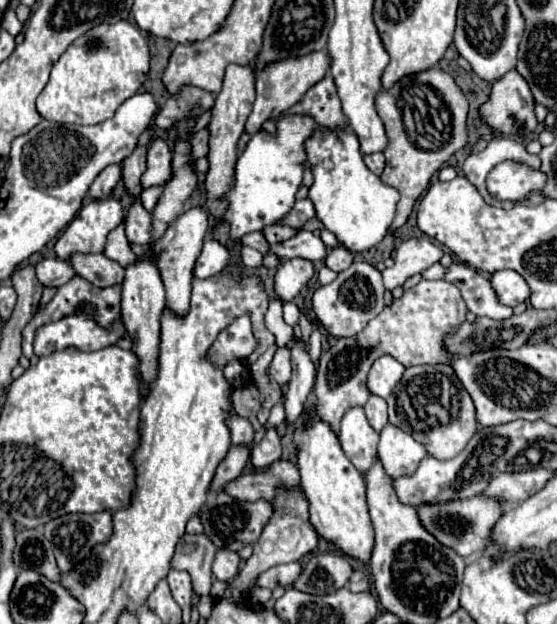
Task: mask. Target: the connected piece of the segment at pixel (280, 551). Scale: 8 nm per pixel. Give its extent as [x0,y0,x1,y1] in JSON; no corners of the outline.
[223,491,319,601]

